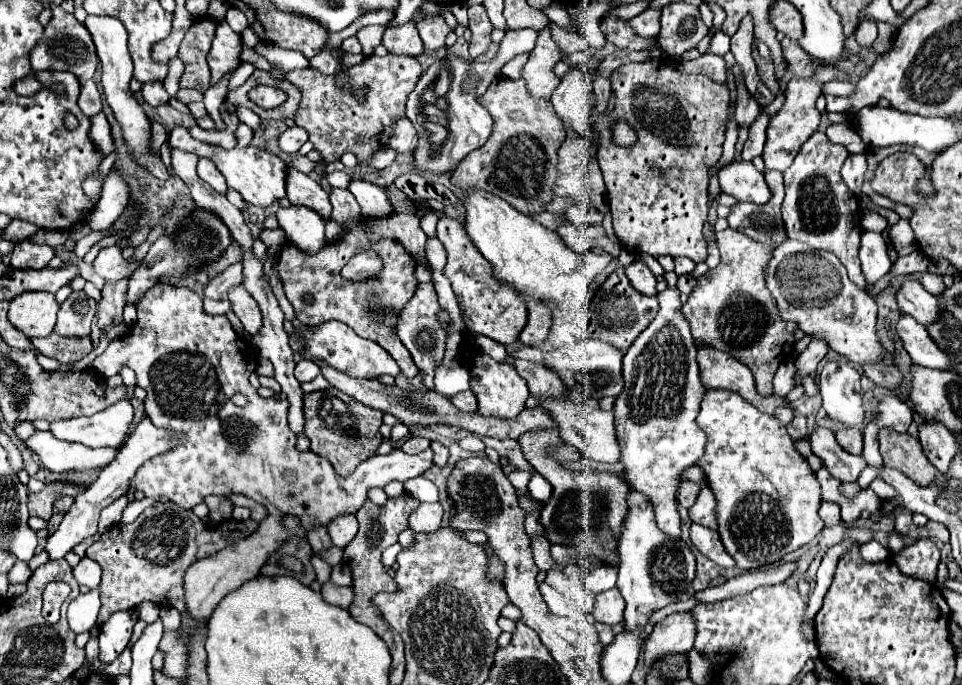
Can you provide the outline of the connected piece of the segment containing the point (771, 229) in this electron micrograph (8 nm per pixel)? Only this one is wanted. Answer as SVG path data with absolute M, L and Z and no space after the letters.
M767 171L769 187L773 197L765 205L755 203L737 203L727 217L729 227L745 233L747 237L765 243L765 245L781 245L785 235L785 225L781 219L781 199L783 199L783 175L781 171Z

